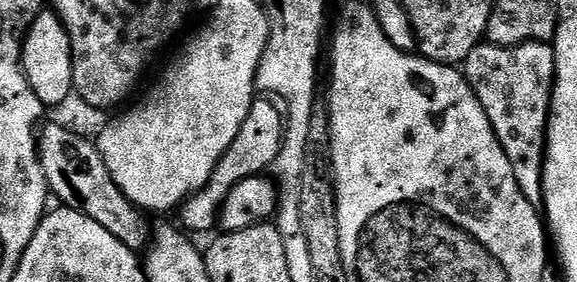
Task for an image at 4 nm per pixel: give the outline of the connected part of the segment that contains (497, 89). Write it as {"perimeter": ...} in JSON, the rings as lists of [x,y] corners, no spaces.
{"perimeter":[[[529,40],[527,44],[516,46],[500,46],[483,42],[468,54],[464,62],[466,81],[472,86],[480,106],[484,106],[484,114],[488,114],[488,122],[492,122],[492,130],[504,146],[504,154],[508,154],[508,162],[512,162],[512,174],[516,174],[516,182],[528,202],[536,206],[542,204],[542,162],[546,155],[546,124],[550,121],[550,100],[554,96],[554,49],[549,43],[541,40]]]}

